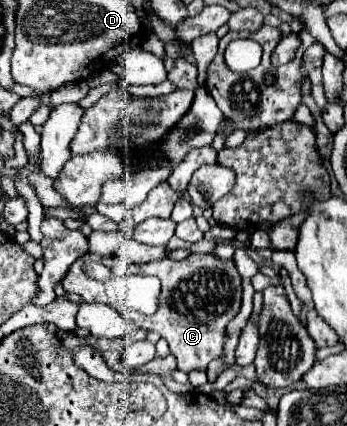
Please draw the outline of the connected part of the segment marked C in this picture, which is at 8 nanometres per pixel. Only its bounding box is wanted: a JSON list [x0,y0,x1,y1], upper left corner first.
[128,254,242,372]

